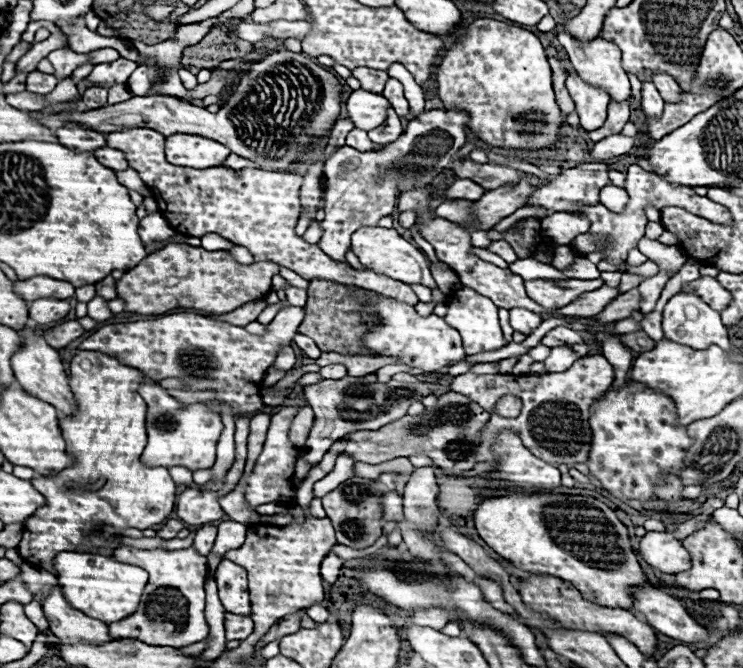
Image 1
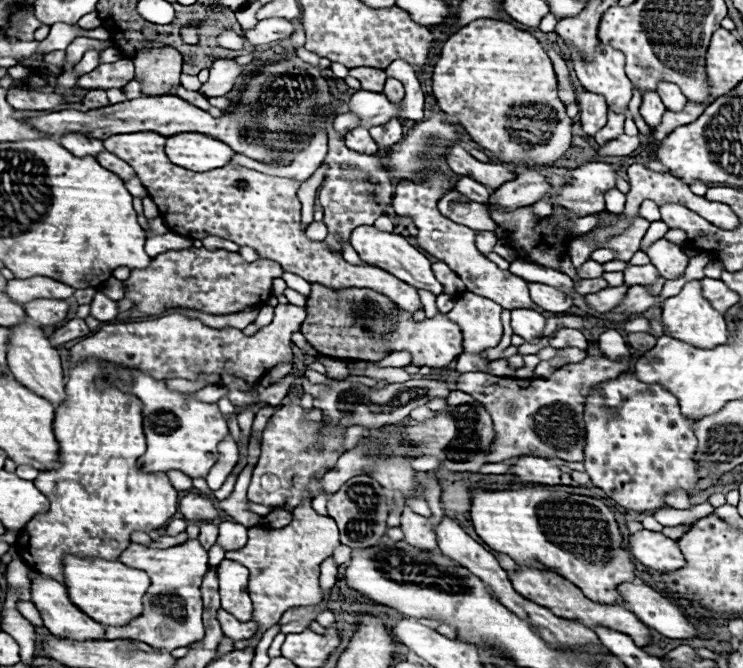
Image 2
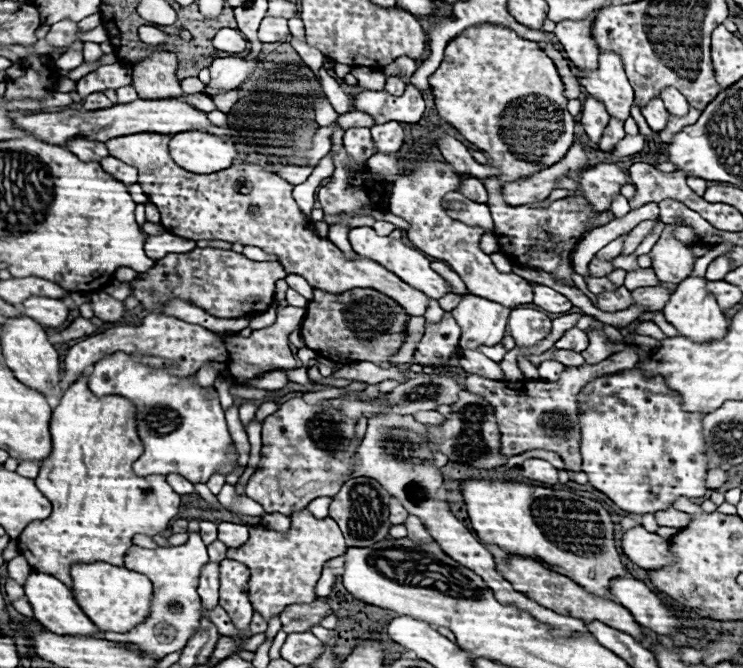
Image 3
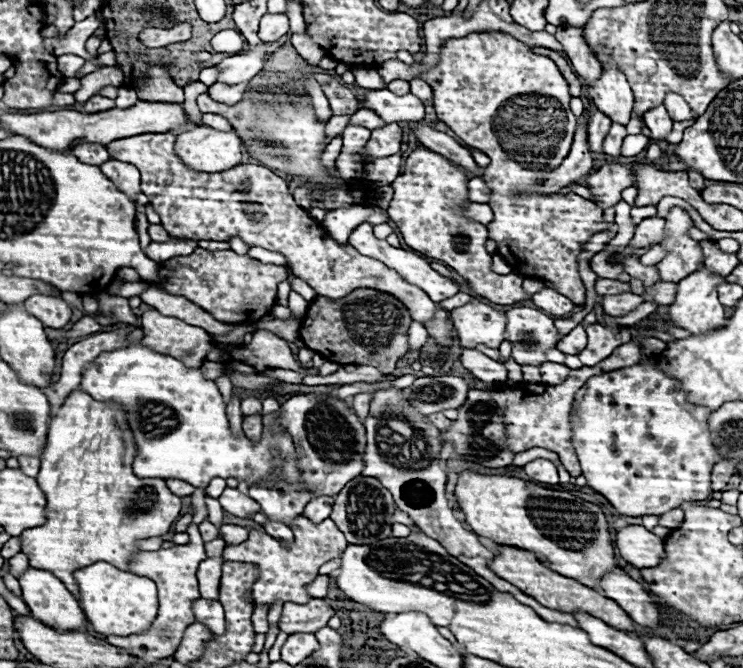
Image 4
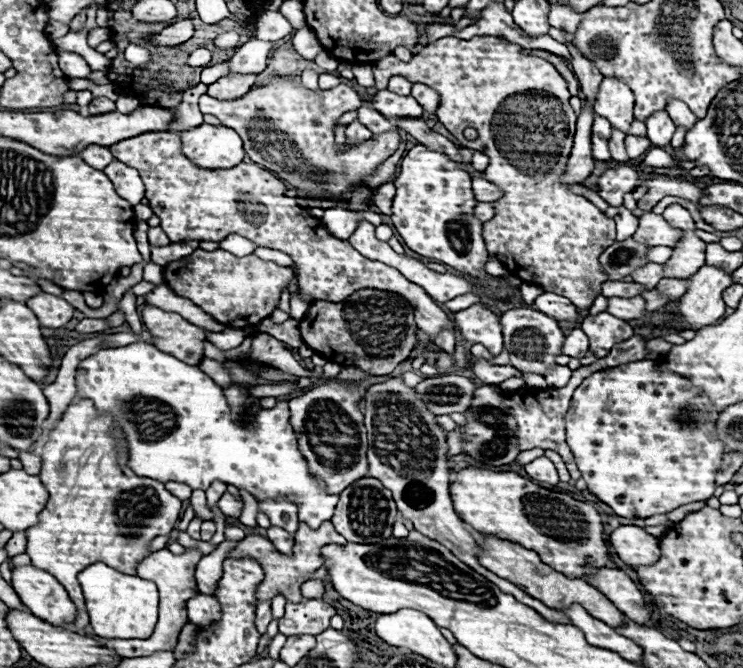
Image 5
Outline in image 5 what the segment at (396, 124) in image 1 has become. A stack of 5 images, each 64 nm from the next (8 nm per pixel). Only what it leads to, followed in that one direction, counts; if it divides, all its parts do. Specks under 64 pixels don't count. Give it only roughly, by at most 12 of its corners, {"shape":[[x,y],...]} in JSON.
{"shape":[[280,78],[238,100],[200,98],[246,154],[318,198],[366,182],[398,150],[384,132],[336,146],[362,105],[346,84]]}

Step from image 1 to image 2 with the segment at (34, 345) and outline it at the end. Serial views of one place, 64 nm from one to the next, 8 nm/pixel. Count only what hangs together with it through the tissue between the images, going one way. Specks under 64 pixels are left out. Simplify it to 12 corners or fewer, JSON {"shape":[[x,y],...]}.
{"shape":[[38,326],[12,328],[8,366],[34,394],[66,400],[60,354]]}

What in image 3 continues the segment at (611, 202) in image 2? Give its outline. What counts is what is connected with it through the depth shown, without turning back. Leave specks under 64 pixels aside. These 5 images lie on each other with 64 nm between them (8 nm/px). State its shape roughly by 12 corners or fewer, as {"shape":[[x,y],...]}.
{"shape":[[622,194],[612,200],[610,210],[616,218],[630,212],[628,200]]}

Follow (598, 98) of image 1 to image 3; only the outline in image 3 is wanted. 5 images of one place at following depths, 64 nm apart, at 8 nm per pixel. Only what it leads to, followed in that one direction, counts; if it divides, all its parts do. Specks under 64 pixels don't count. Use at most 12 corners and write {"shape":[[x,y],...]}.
{"shape":[[586,96],[582,120],[586,136],[598,144],[610,116],[602,102]]}

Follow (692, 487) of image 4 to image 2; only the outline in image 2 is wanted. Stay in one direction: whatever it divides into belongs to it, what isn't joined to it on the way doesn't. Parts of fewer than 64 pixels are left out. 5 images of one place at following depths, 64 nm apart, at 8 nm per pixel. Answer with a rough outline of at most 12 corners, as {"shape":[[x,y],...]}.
{"shape":[[634,374],[586,398],[586,472],[620,506],[696,486],[694,422]]}

